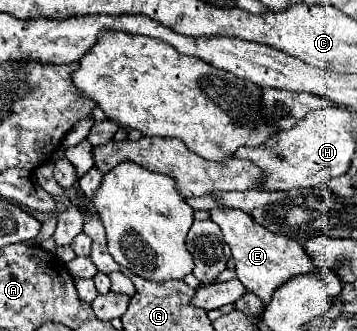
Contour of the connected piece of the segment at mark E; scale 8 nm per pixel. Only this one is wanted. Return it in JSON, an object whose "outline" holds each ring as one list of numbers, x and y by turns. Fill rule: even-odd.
{"outline":[[211,209,211,221,215,221,227,245,231,247,233,259,235,259,235,271,237,279,251,291,255,293,263,305,269,305,271,295,275,289,279,289,283,283,287,283,291,277,305,275,305,273,315,273,313,261,305,255,303,247,295,239,287,239,283,235,271,233,265,227,259,227,247,213,237,211,237,209]]}

